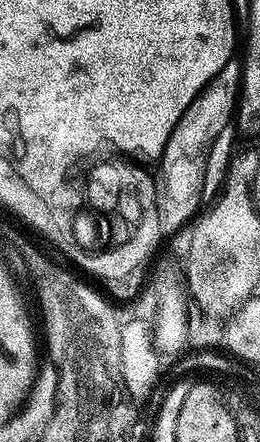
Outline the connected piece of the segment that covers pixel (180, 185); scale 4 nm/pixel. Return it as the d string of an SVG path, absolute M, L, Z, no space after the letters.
M240 59L229 60L192 100L168 139L155 176L156 214L162 235L179 232L198 213L211 150L217 138L224 134L225 127L228 124L230 127L235 120L237 97L241 95L241 66Z

